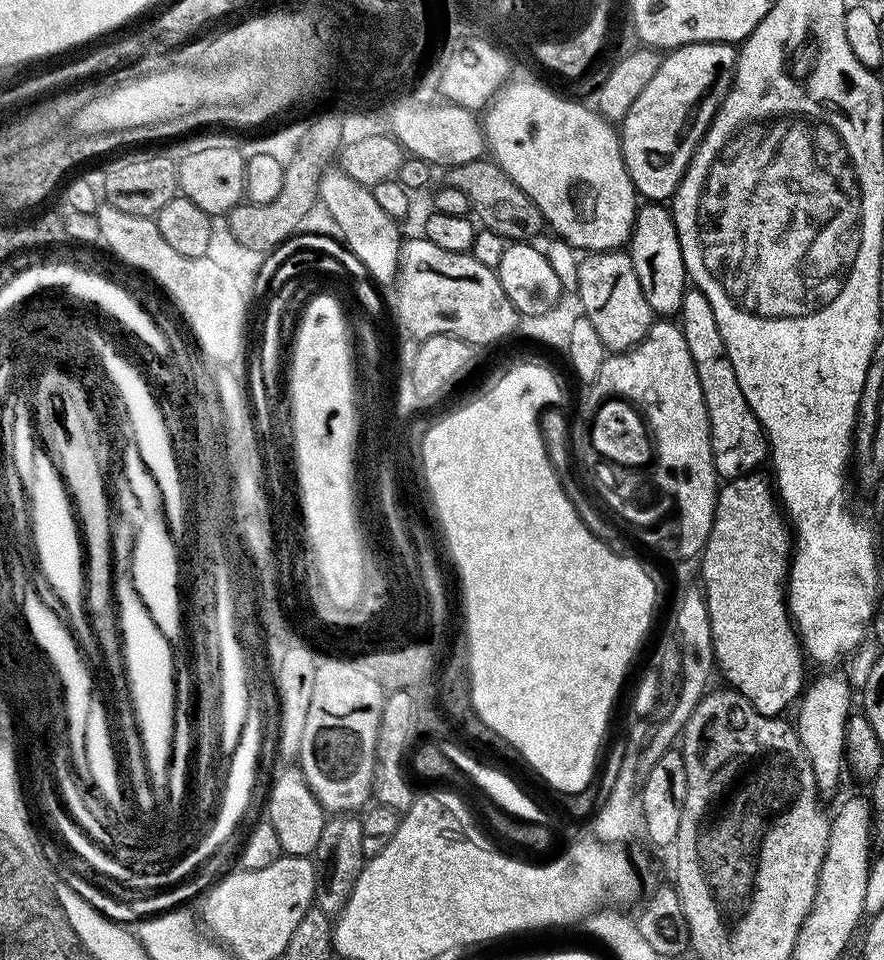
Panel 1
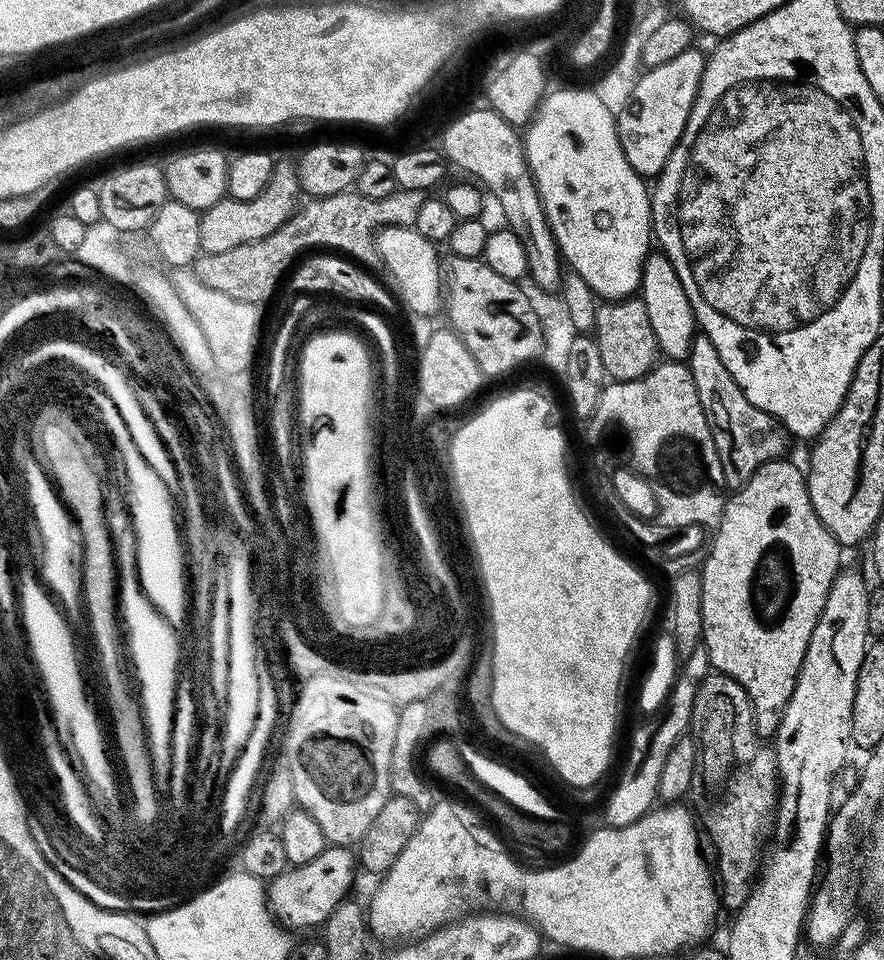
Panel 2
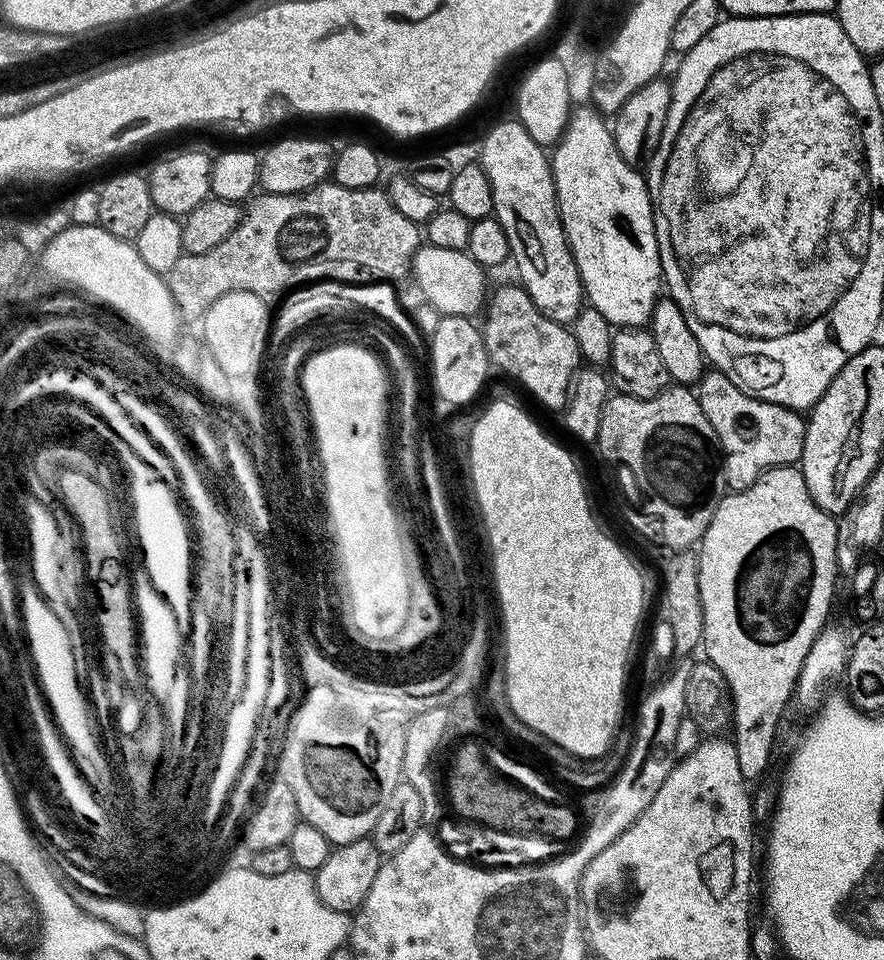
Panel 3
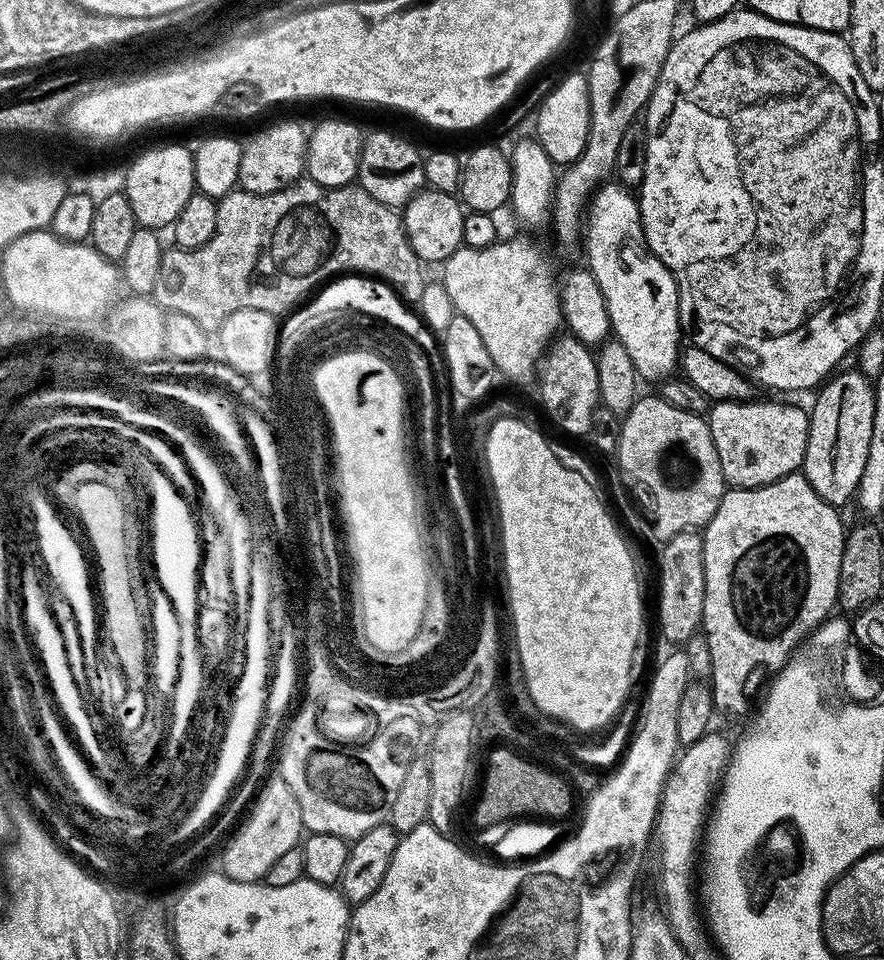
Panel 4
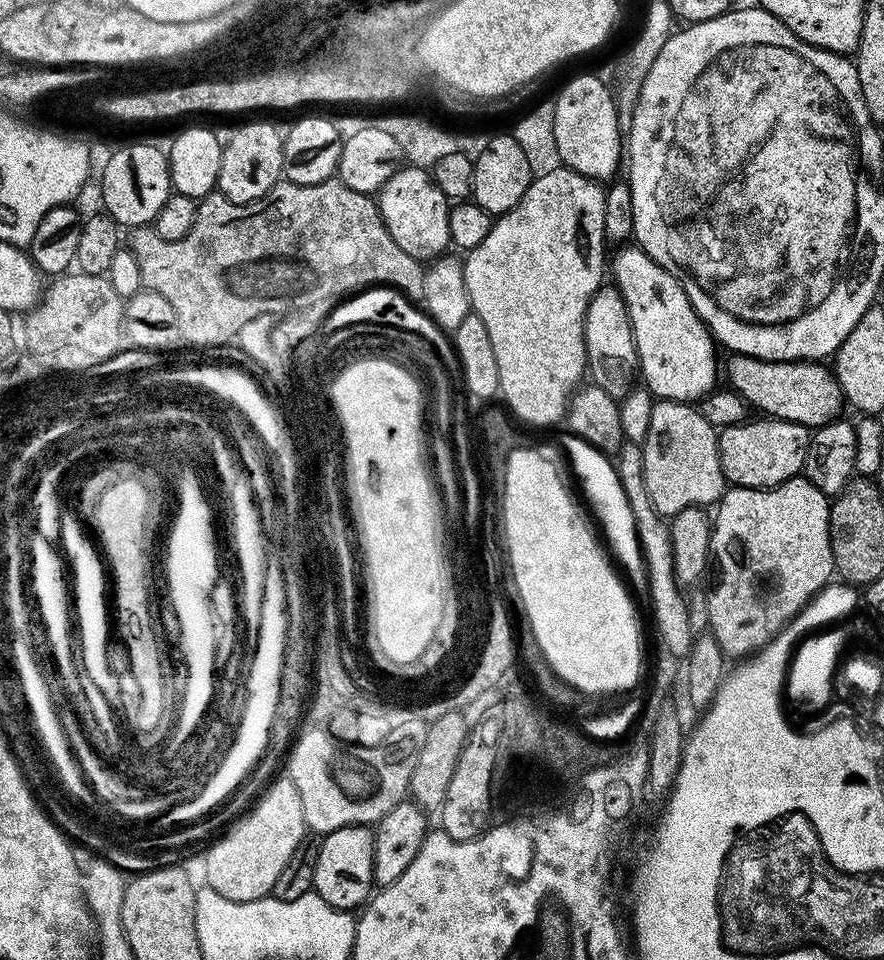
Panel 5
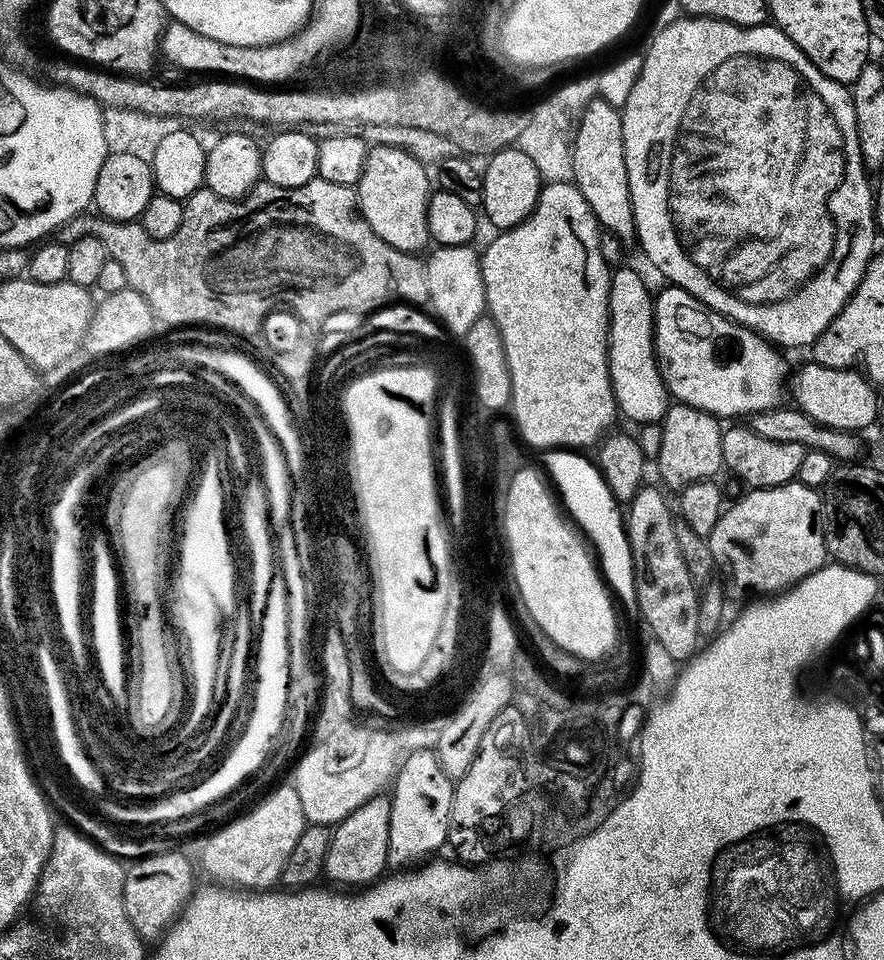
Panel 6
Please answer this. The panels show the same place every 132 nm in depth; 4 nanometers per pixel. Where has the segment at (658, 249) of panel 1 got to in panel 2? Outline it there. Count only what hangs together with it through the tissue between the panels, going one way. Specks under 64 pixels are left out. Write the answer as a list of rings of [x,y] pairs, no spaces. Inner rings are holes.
[[[649,251],[642,270],[638,299],[646,306],[646,315],[650,317],[650,326],[654,329],[657,349],[667,359],[687,361],[694,338],[698,335],[698,313],[690,306],[686,290],[682,290],[682,278],[678,278],[674,262],[670,262],[664,252]]]

